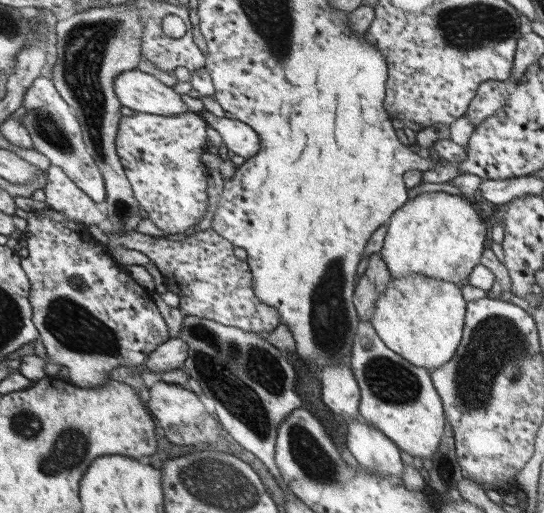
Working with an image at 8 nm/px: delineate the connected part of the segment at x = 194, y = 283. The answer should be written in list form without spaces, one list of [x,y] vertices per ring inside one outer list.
[[[212,228],[187,236],[180,241],[158,240],[141,232],[108,235],[110,241],[126,249],[147,255],[159,269],[170,292],[180,296],[179,307],[184,315],[214,320],[226,326],[244,328],[254,333],[276,330],[281,323],[276,307],[262,303],[253,288],[253,274],[246,260],[238,259],[231,240]]]

